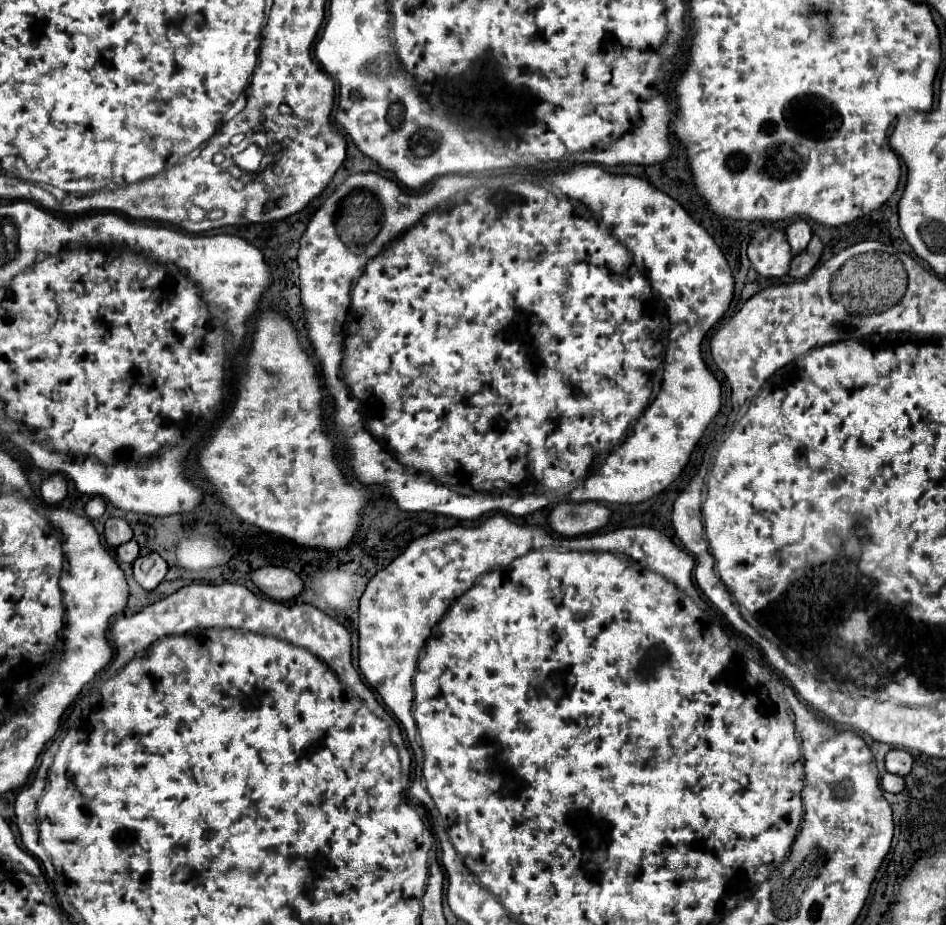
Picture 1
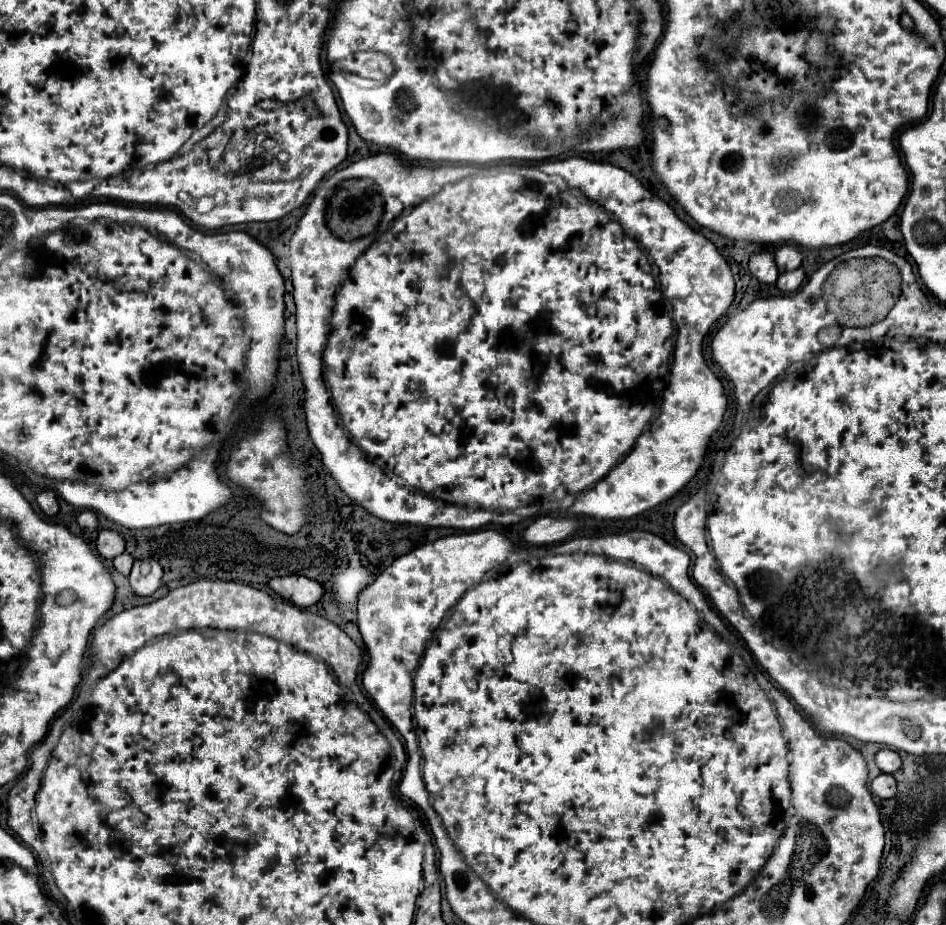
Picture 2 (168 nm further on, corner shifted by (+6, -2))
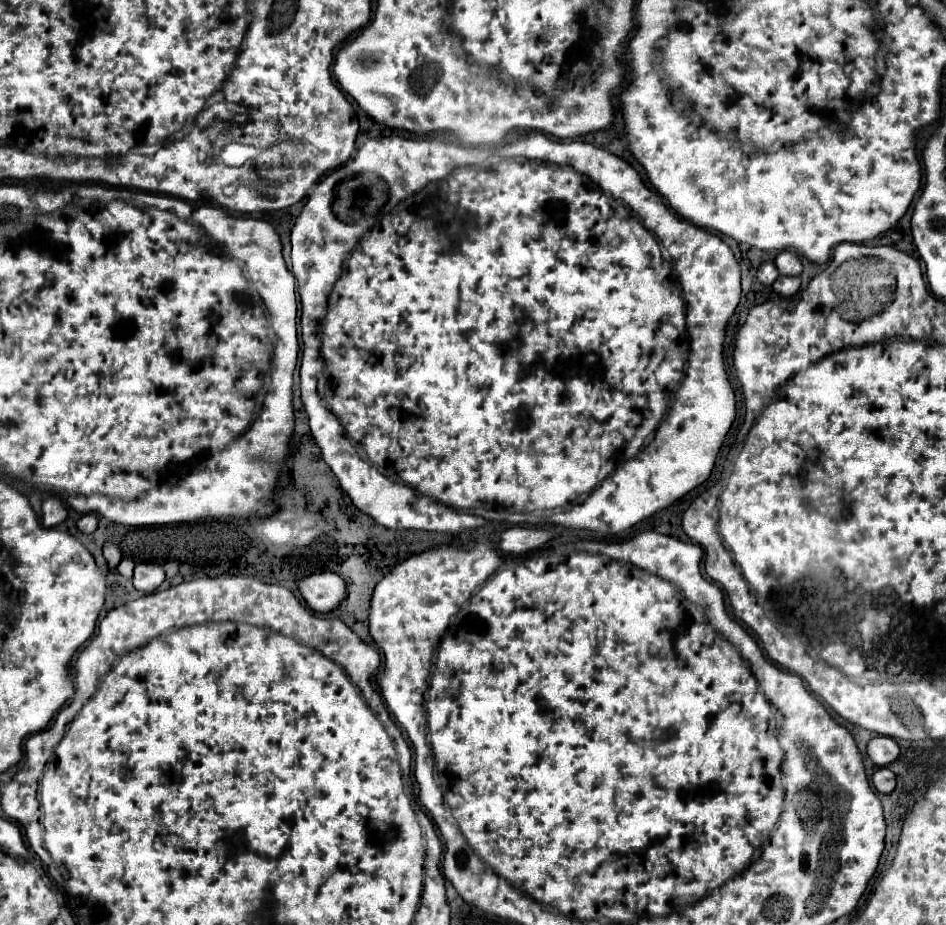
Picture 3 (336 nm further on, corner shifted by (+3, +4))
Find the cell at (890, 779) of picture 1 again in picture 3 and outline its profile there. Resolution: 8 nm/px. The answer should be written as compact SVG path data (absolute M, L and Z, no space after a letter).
M877 768L871 782L873 782L875 790L881 794L891 794L895 790L895 774L889 768Z

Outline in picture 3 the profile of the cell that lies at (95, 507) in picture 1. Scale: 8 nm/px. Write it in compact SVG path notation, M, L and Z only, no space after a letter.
M85 514L85 516L81 516L79 522L77 522L77 528L79 528L79 532L83 532L83 534L95 532L95 530L97 530L97 516L95 516L95 514Z

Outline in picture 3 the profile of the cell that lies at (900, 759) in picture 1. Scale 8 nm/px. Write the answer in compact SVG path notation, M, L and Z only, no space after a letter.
M875 736L867 744L867 754L877 766L887 766L899 756L899 746L889 736Z

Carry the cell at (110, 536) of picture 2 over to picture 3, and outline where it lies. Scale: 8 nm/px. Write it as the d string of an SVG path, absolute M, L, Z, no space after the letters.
M107 542L107 544L103 546L103 556L105 556L105 560L107 560L107 564L109 564L111 568L115 568L115 566L121 562L121 550L119 550L115 544L111 544L111 542Z

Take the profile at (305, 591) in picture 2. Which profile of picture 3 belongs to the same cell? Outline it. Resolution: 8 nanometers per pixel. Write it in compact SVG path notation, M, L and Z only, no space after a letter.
M333 572L313 574L299 582L299 590L307 604L321 614L335 610L347 598L347 586L341 576Z

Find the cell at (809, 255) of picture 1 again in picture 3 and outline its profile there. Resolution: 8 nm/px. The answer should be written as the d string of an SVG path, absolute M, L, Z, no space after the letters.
M779 276L777 282L773 284L773 290L785 298L793 296L799 292L799 286L801 286L801 280L799 278L789 278L789 276Z

